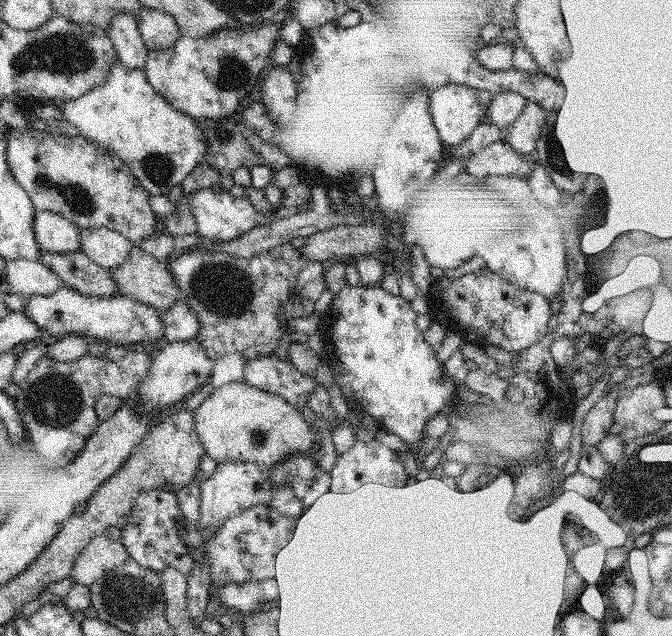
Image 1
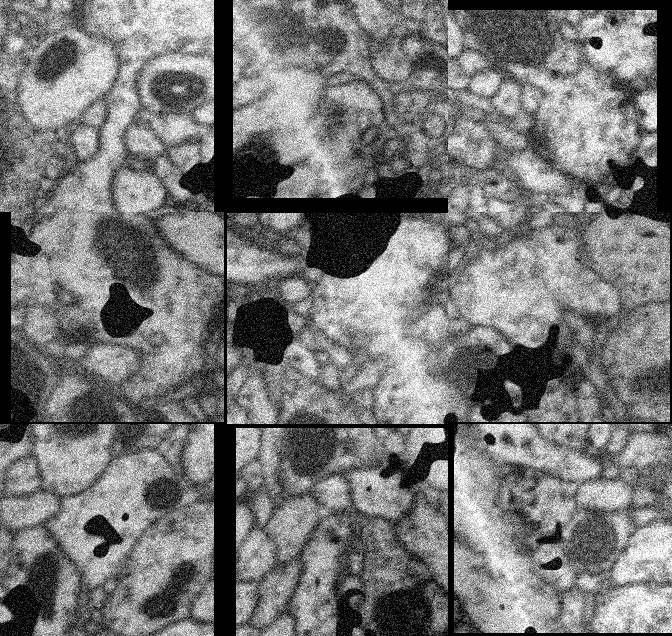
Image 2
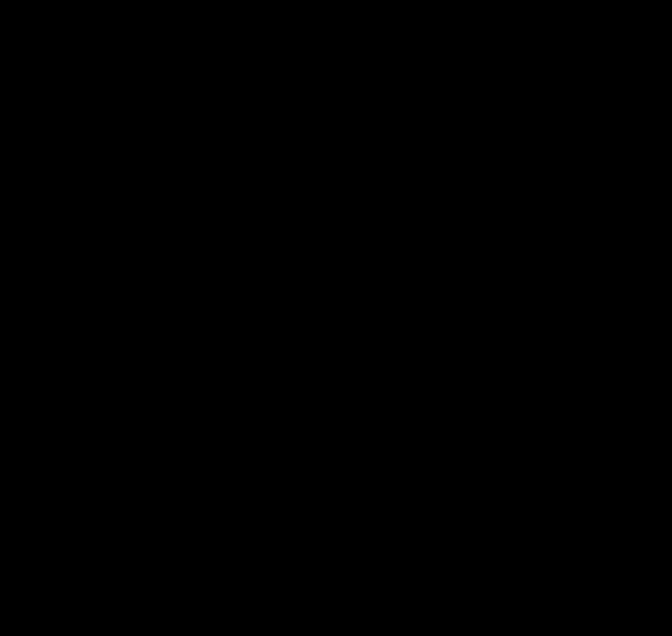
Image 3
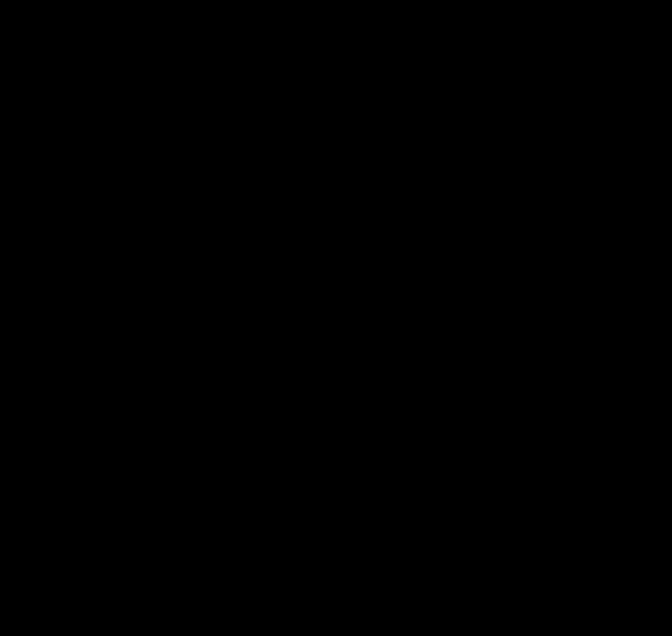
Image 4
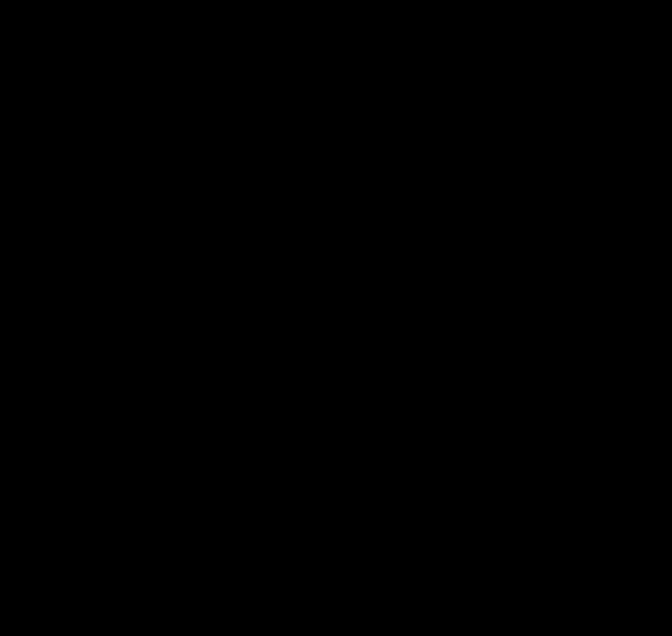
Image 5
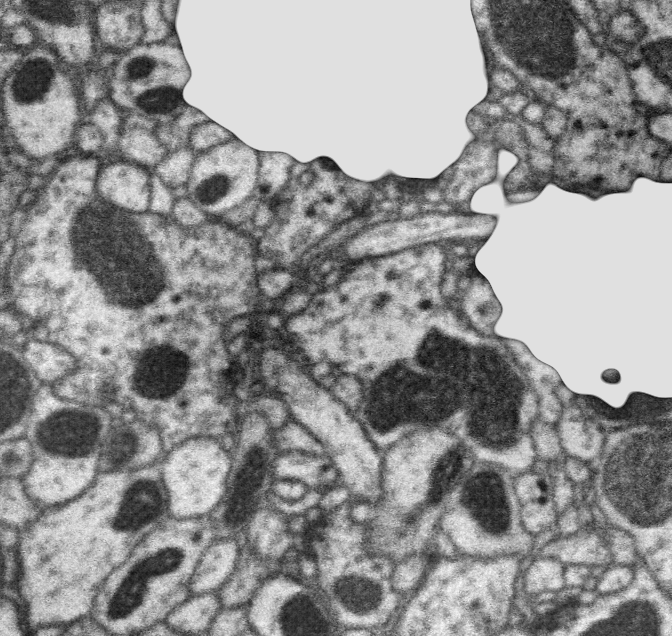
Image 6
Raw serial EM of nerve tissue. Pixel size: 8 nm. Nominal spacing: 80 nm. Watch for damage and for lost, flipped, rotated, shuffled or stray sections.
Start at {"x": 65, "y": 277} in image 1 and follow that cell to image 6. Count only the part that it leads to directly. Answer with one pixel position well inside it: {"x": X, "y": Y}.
{"x": 229, "y": 623}

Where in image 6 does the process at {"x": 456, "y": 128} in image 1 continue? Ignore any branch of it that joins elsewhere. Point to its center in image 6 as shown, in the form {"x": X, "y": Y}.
{"x": 126, "y": 185}

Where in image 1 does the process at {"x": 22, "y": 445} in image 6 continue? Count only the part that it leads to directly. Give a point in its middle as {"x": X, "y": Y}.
{"x": 159, "y": 32}

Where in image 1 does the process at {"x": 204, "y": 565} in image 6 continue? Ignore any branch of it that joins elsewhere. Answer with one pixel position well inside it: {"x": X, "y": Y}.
{"x": 109, "y": 249}

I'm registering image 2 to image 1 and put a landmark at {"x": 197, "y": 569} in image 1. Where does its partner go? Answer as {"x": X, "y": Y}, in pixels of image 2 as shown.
{"x": 572, "y": 468}

